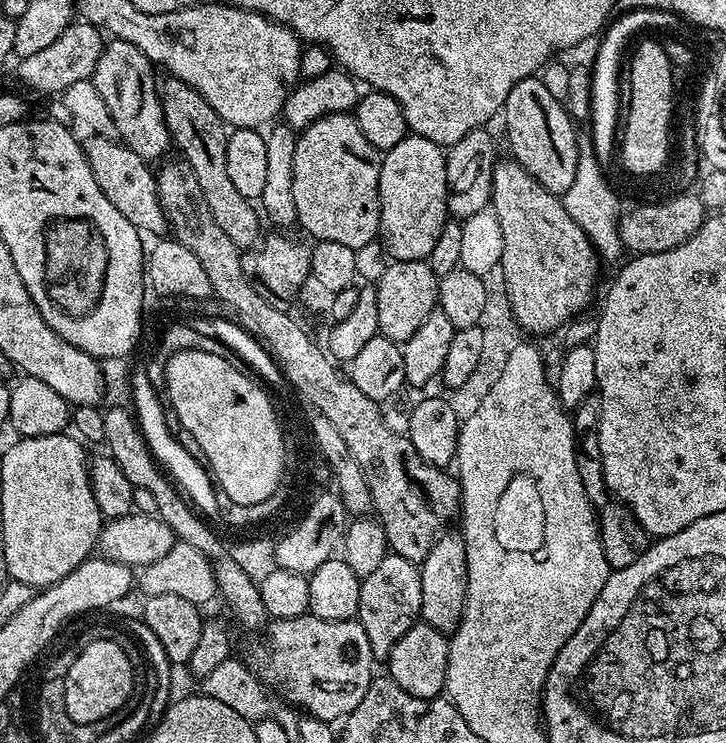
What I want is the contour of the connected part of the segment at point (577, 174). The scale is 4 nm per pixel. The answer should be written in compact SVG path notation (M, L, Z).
M577 135L576 142L578 162L574 169L574 182L570 182L570 190L562 193L564 209L566 214L570 214L570 218L574 218L574 222L582 228L601 261L616 259L619 261L621 259L619 256L625 255L626 252L622 238L619 237L619 222L622 215L620 200L604 177L606 172L593 152L591 135Z

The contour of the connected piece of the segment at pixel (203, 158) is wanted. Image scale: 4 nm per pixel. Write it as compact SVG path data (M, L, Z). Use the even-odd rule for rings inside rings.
M168 78L165 84L163 81L159 85L159 89L171 143L180 151L177 153L188 163L188 169L194 174L214 222L222 226L222 231L229 236L230 242L234 242L236 248L255 249L262 240L262 233L260 234L262 216L257 205L251 200L242 198L242 194L238 194L238 189L230 182L230 173L226 171L228 132L224 121L210 106L210 102L206 102L206 98L198 94L198 90L186 86L186 82Z

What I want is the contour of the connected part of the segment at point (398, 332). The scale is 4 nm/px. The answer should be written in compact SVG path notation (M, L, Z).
M397 260L389 265L380 281L374 284L378 298L378 333L403 346L438 307L440 281L434 270L430 270L427 260Z

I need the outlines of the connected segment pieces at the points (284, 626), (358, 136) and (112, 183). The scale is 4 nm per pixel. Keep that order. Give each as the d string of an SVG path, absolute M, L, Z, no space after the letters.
M305 614L298 618L272 620L263 636L264 644L254 645L252 653L246 657L252 672L265 686L276 684L277 690L285 696L284 700L292 708L319 720L343 721L354 710L354 706L362 702L370 682L374 679L374 657L370 650L370 638L366 638L366 630L362 630L359 619L323 620Z
M347 112L330 114L314 121L297 135L294 150L294 206L299 227L304 227L313 241L338 242L362 250L380 234L380 161L381 153L358 130L355 115Z
M89 135L83 141L82 147L87 161L90 162L95 182L101 187L102 194L113 203L114 208L137 228L137 231L163 235L167 231L168 223L164 208L157 198L156 177L149 163L115 139Z

